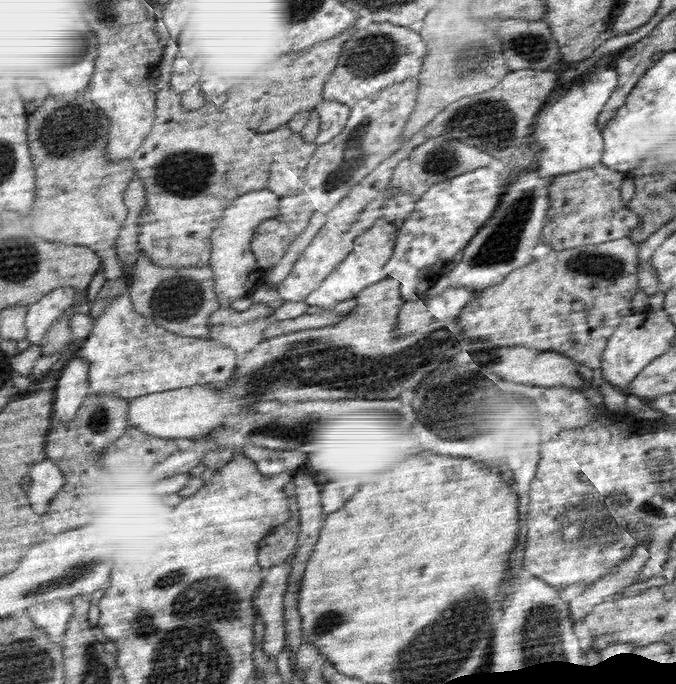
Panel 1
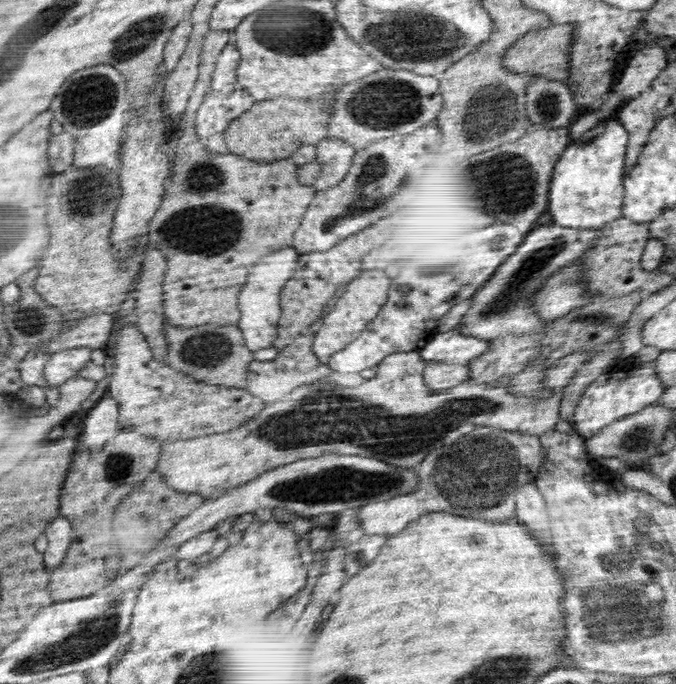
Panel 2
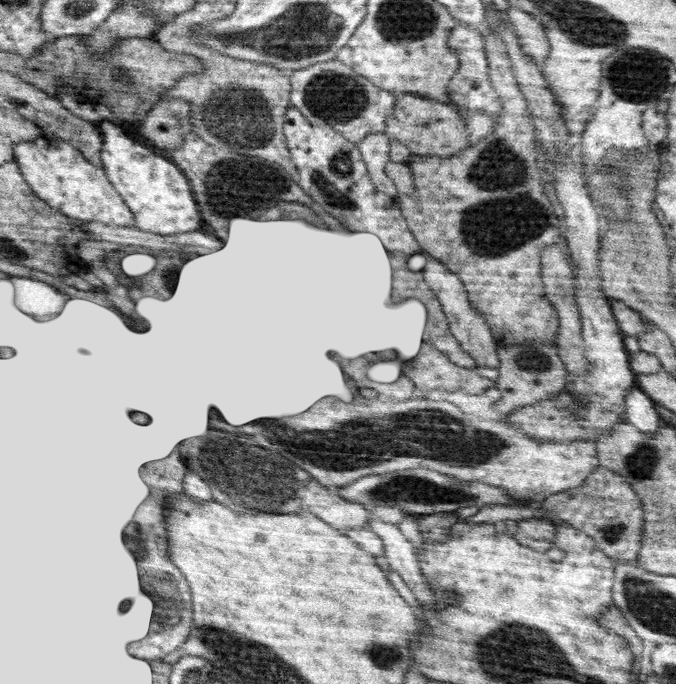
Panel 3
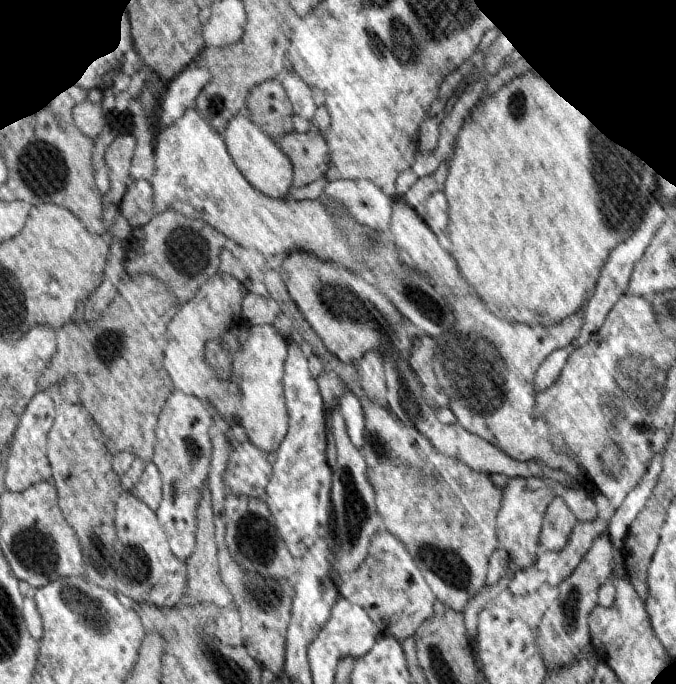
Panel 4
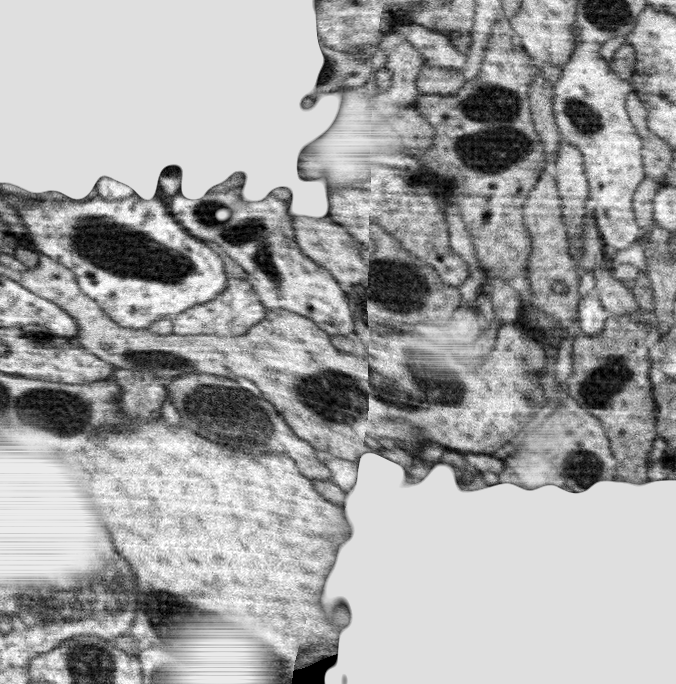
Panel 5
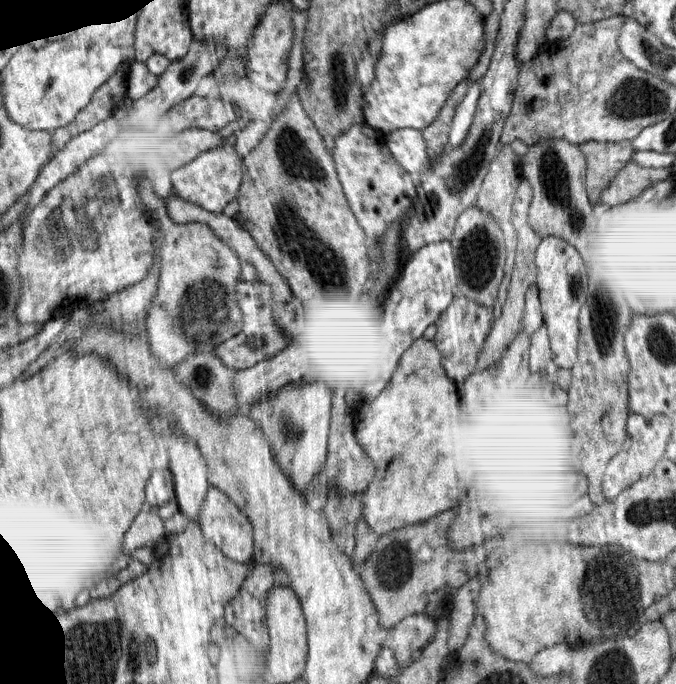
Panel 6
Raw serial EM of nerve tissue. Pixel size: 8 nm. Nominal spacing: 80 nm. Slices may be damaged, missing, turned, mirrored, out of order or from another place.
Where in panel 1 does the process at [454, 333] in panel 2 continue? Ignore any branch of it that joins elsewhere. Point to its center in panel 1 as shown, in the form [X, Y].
[447, 305]

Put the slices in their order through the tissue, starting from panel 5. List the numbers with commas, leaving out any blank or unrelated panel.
5, 3, 2, 1, 4, 6

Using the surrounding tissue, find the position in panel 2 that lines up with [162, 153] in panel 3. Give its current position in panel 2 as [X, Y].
[570, 138]

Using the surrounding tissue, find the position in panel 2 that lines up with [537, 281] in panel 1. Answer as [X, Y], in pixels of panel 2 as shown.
[531, 338]

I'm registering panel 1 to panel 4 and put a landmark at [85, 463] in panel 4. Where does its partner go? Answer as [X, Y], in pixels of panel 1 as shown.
[269, 98]

